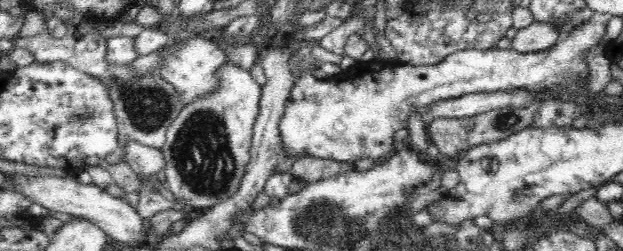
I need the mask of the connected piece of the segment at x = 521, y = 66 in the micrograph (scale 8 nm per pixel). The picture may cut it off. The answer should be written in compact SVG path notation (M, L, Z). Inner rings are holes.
M586 23L564 42L542 53L517 53L511 49L464 49L448 55L437 65L409 65L374 59L357 63L338 75L301 75L295 79L292 90L284 103L278 130L282 139L282 157L318 157L338 162L355 163L358 159L370 158L381 162L395 153L395 133L408 125L412 112L421 117L429 114L431 107L447 99L456 99L471 93L513 91L516 89L544 90L553 86L572 86L577 78L589 73L585 54L603 42L607 23Z

